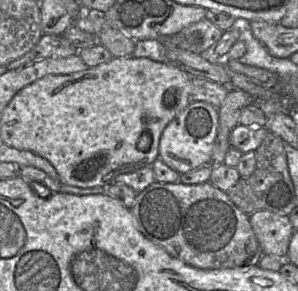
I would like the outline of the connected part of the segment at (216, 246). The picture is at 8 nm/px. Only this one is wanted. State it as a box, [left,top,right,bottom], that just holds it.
[130,181,264,269]

